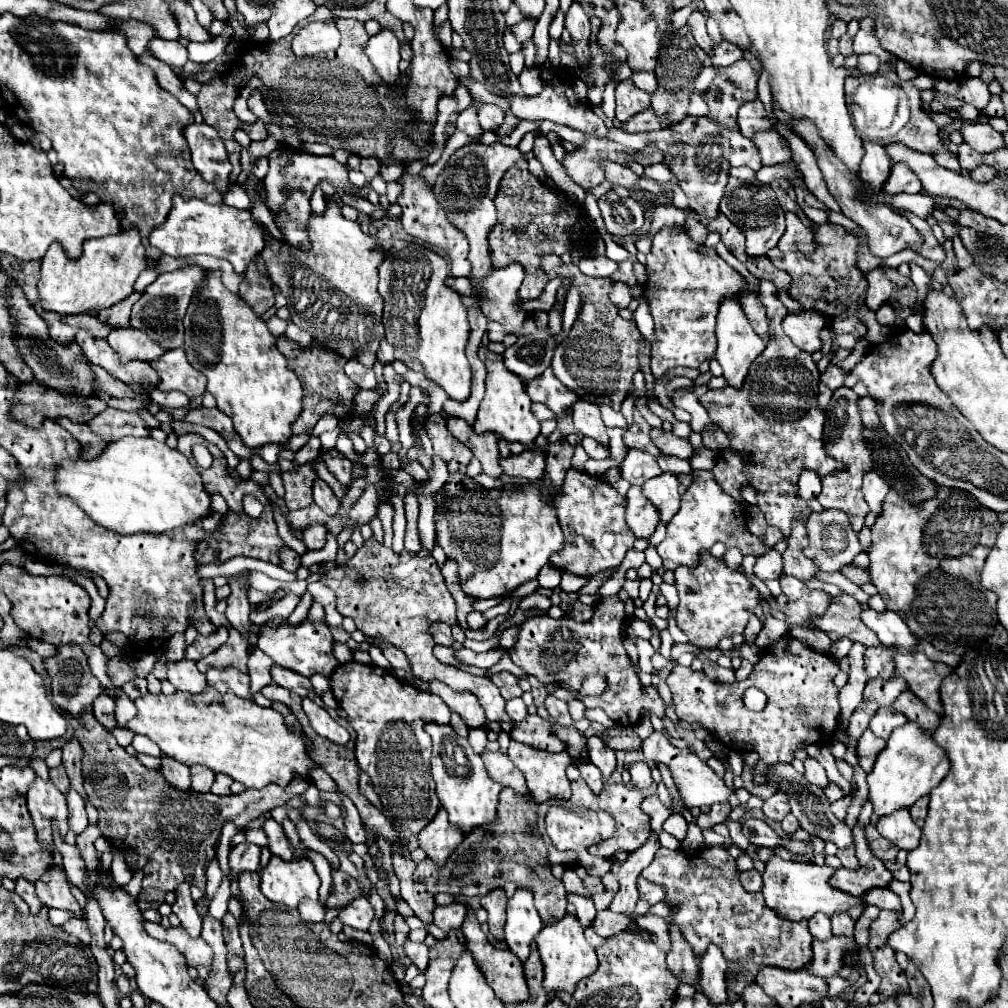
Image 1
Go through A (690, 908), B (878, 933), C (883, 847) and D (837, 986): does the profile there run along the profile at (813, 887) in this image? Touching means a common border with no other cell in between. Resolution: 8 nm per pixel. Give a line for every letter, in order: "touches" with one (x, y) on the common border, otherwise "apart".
A: touches (776, 913)
B: apart
C: apart
D: apart

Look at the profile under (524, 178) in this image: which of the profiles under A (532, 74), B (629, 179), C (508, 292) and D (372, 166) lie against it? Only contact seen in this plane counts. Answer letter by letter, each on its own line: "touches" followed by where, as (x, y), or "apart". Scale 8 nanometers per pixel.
A: apart
B: apart
C: touches (523, 273)
D: apart

